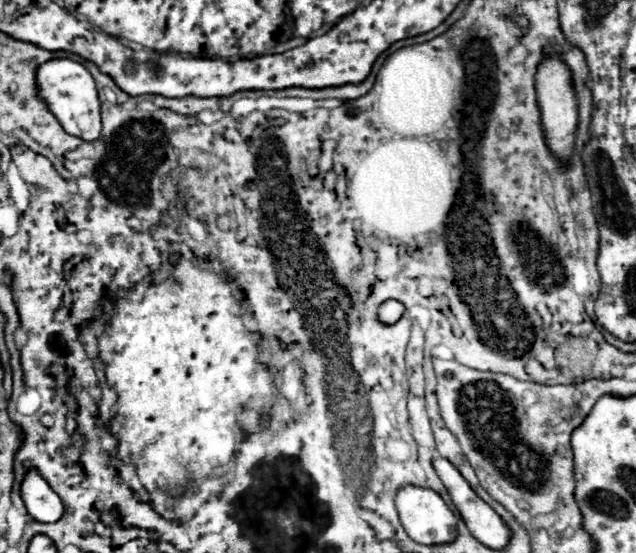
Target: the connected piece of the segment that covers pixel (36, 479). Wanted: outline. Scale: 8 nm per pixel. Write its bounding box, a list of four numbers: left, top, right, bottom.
[20,467,64,523]

